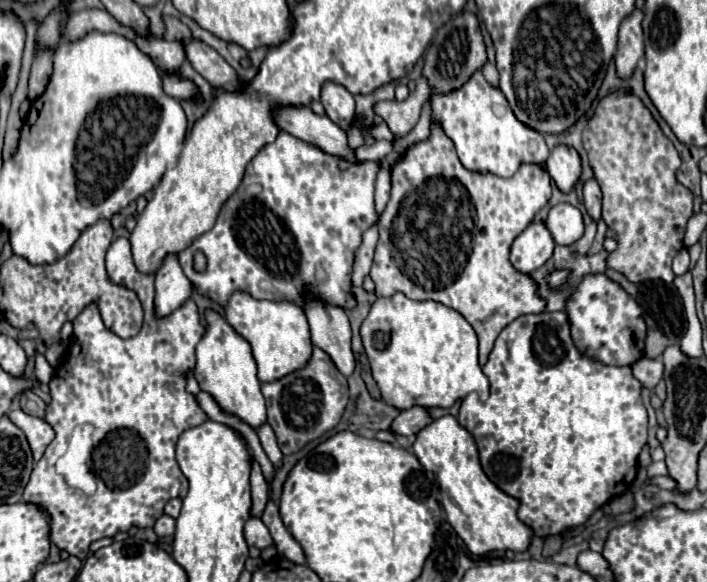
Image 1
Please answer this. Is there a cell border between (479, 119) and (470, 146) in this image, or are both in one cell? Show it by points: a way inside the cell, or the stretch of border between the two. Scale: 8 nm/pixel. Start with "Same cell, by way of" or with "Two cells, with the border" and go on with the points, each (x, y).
Same cell, by way of (486, 134)

